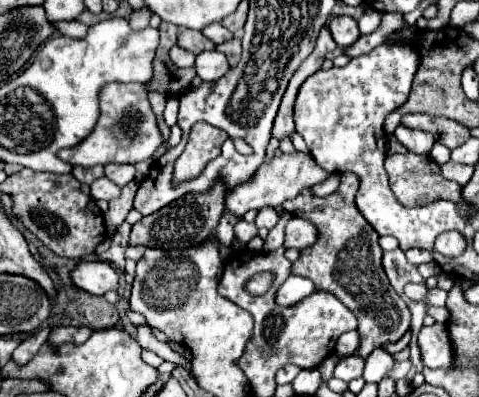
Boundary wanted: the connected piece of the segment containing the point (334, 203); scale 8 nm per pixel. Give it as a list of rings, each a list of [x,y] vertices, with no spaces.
[[[345,172],[345,174],[341,174],[341,186],[335,194],[331,194],[327,198],[317,198],[309,190],[303,190],[297,198],[285,202],[283,208],[287,212],[291,212],[293,216],[299,216],[299,218],[305,218],[305,220],[313,222],[319,230],[319,240],[311,248],[301,250],[301,258],[293,264],[293,274],[305,276],[305,278],[313,280],[319,290],[335,294],[355,314],[355,318],[359,322],[359,332],[361,332],[361,348],[359,348],[357,356],[367,358],[373,352],[373,348],[377,348],[381,344],[387,344],[387,342],[397,342],[409,330],[411,312],[409,312],[407,304],[403,302],[403,298],[391,288],[391,284],[389,284],[389,280],[383,272],[381,246],[377,242],[379,234],[369,226],[369,222],[365,222],[365,218],[357,210],[357,206],[355,206],[357,190],[359,190],[357,174]]]

